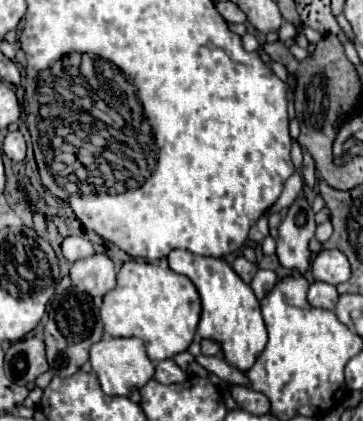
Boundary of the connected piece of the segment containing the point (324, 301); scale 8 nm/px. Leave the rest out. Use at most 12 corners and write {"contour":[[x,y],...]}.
{"contour":[[312,282],[308,302],[316,308],[334,310],[336,286]]}

